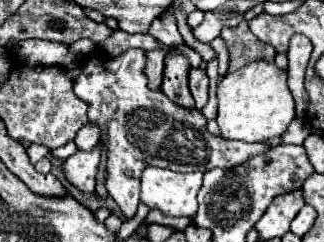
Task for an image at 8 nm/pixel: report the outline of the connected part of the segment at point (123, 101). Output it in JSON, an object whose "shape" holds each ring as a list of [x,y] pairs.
{"shape":[[[94,48],[88,54],[80,56],[78,64],[80,67],[68,70],[66,75],[74,77],[74,94],[88,104],[90,124],[98,124],[102,132],[102,144],[108,150],[104,184],[126,218],[132,218],[136,214],[136,208],[140,204],[140,176],[142,170],[148,166],[170,168],[174,172],[208,172],[210,168],[236,168],[238,164],[246,164],[250,156],[260,156],[262,152],[268,152],[272,148],[270,144],[246,144],[212,136],[206,130],[206,118],[200,110],[176,106],[160,90],[150,90],[146,84],[146,52],[140,48],[130,48],[118,56],[106,56],[100,48]]]}

